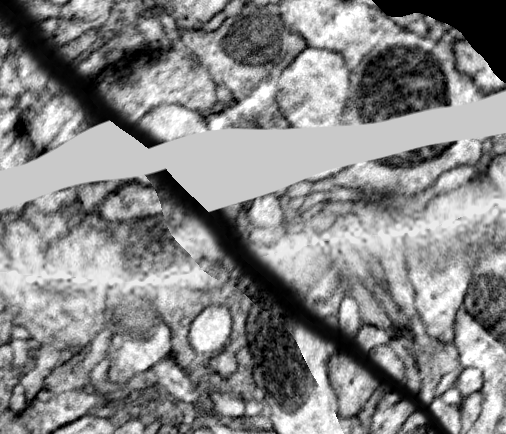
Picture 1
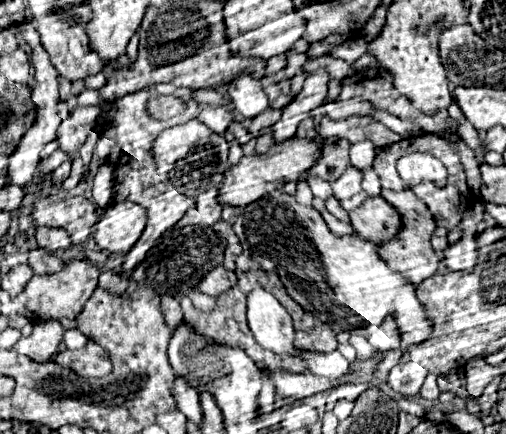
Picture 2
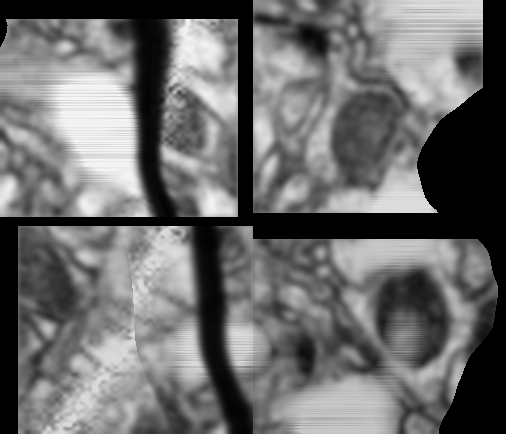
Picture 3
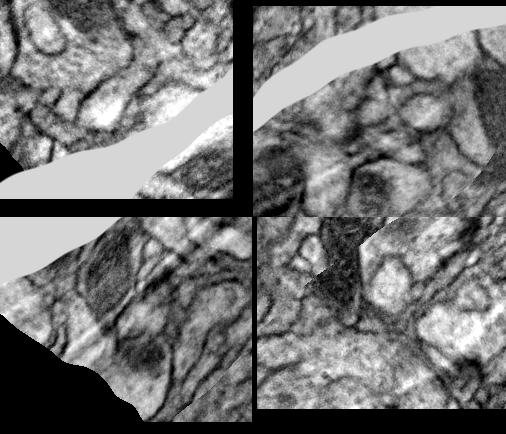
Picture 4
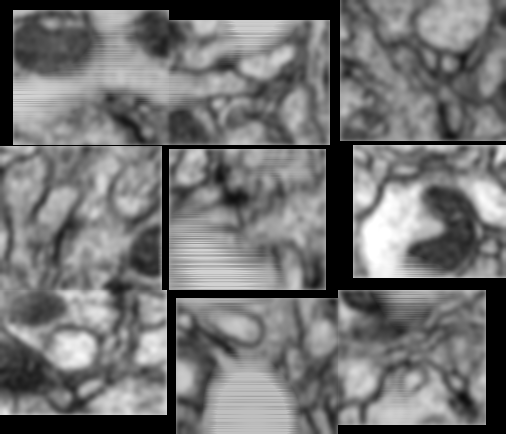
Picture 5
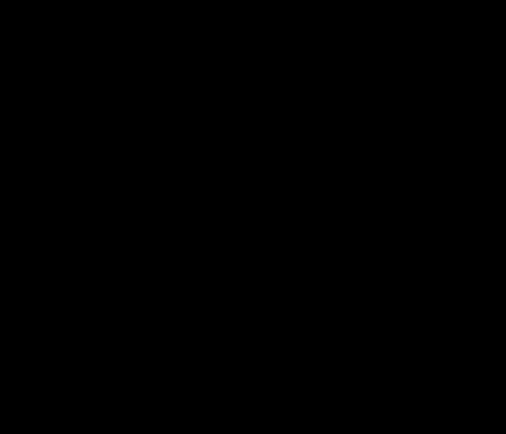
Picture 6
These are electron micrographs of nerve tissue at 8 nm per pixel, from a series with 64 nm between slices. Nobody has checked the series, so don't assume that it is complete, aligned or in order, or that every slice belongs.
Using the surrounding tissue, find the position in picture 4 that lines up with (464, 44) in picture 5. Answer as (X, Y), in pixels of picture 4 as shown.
(425, 69)

